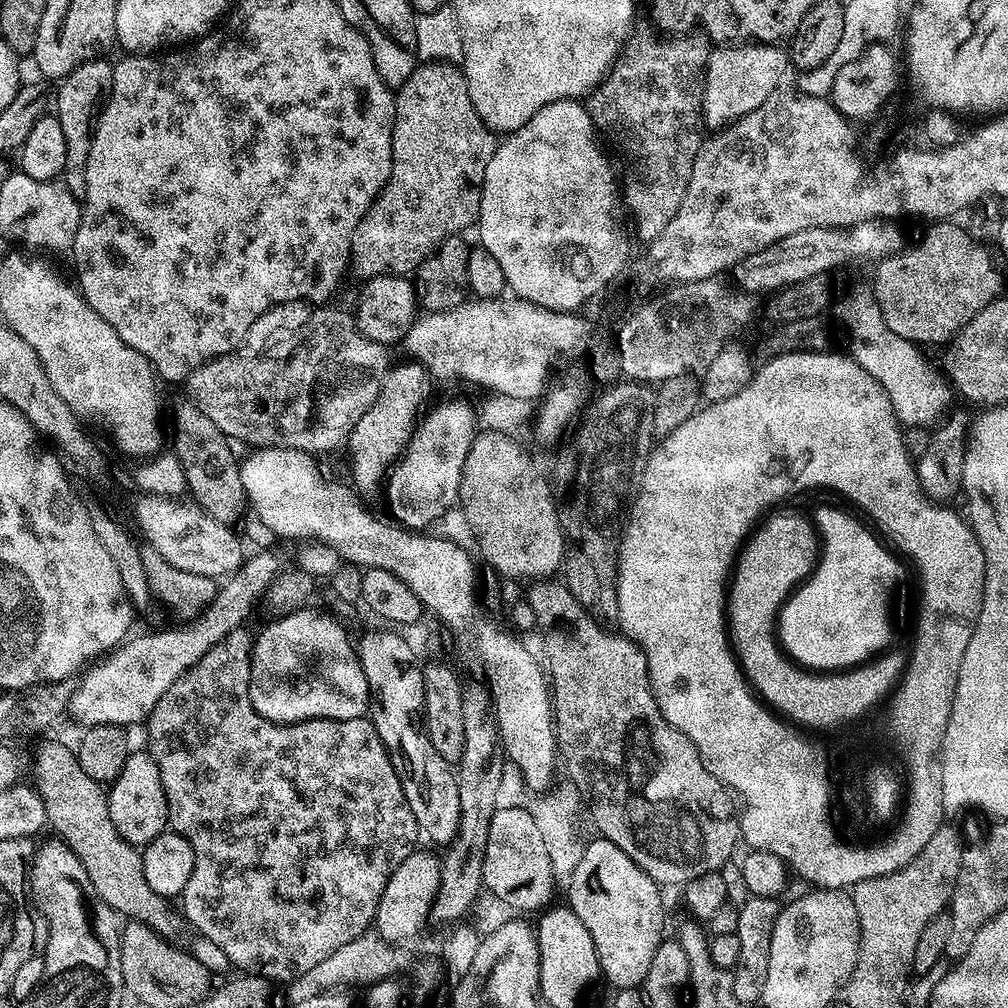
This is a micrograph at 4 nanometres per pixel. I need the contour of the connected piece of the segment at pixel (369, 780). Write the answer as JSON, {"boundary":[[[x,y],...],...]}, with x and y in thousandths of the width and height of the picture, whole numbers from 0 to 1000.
{"boundary":[[[239,621],[225,629],[161,688],[145,713],[145,745],[153,752],[157,768],[161,768],[167,801],[167,821],[185,831],[192,843],[192,863],[181,886],[184,913],[197,928],[212,935],[224,946],[231,961],[242,966],[261,968],[267,974],[285,974],[304,966],[304,962],[315,958],[315,954],[327,950],[327,946],[333,942],[339,942],[343,935],[351,935],[370,920],[375,891],[379,891],[379,883],[383,883],[387,867],[391,867],[391,863],[395,863],[395,859],[399,859],[399,855],[403,855],[403,851],[414,844],[413,832],[418,832],[419,826],[403,796],[396,768],[387,764],[388,756],[383,756],[385,745],[381,740],[375,740],[377,733],[371,730],[373,722],[368,713],[356,710],[346,714],[301,714],[295,718],[274,718],[260,712],[260,708],[252,704],[248,696],[252,631],[244,624],[245,622]]]}

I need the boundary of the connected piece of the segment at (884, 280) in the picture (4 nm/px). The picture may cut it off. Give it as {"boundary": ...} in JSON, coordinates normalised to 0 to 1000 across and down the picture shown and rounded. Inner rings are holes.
{"boundary":[[[929,220],[925,226],[906,246],[898,245],[896,248],[881,254],[868,263],[869,271],[865,274],[863,289],[869,297],[871,308],[875,308],[875,315],[887,331],[895,339],[910,343],[917,341],[933,341],[944,336],[948,330],[966,315],[984,298],[993,293],[992,270],[979,250],[977,243],[966,237],[958,228],[938,220]]]}

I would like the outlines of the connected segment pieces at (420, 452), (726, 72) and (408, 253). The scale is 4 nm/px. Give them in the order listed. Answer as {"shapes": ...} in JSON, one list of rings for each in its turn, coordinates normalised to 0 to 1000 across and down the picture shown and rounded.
{"shapes":[[[[442,399],[422,410],[404,443],[383,474],[383,494],[388,512],[398,523],[420,527],[454,500],[460,460],[474,431],[469,407],[458,399]]],[[[745,44],[735,46],[714,46],[702,53],[702,64],[698,66],[698,96],[696,109],[698,110],[697,122],[703,123],[703,128],[713,129],[730,119],[735,119],[744,109],[752,109],[764,93],[768,93],[775,86],[778,74],[784,68],[784,56],[777,47],[768,44]]],[[[421,62],[418,63],[407,73],[407,77],[403,77],[403,81],[391,91],[393,97],[393,112],[391,113],[391,129],[389,130],[389,168],[387,169],[387,177],[383,181],[383,185],[373,194],[373,199],[367,204],[367,208],[359,216],[359,220],[355,220],[355,228],[353,235],[349,237],[349,257],[348,261],[351,266],[358,270],[358,275],[368,276],[371,274],[404,274],[408,275],[416,266],[417,261],[425,255],[432,246],[442,236],[454,234],[463,231],[463,226],[473,221],[476,212],[476,189],[480,184],[480,170],[486,161],[486,157],[492,152],[494,142],[493,132],[482,125],[482,121],[478,121],[478,117],[474,117],[474,109],[470,109],[470,101],[466,101],[466,93],[464,92],[464,82],[460,76],[459,70],[451,64],[443,62]]]]}

